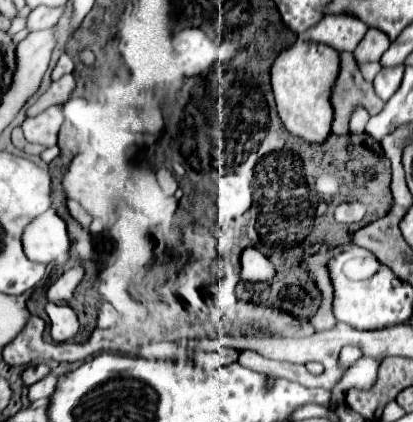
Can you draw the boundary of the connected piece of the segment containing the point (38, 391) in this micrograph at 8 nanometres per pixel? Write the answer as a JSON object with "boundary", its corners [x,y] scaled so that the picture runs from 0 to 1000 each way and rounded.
{"boundary":[[[114,889],[114,893],[94,898],[94,908],[80,908],[70,917],[70,945],[85,950],[85,945],[99,945],[99,941],[123,941],[128,927],[133,927],[133,912],[138,912],[133,889]]]}

